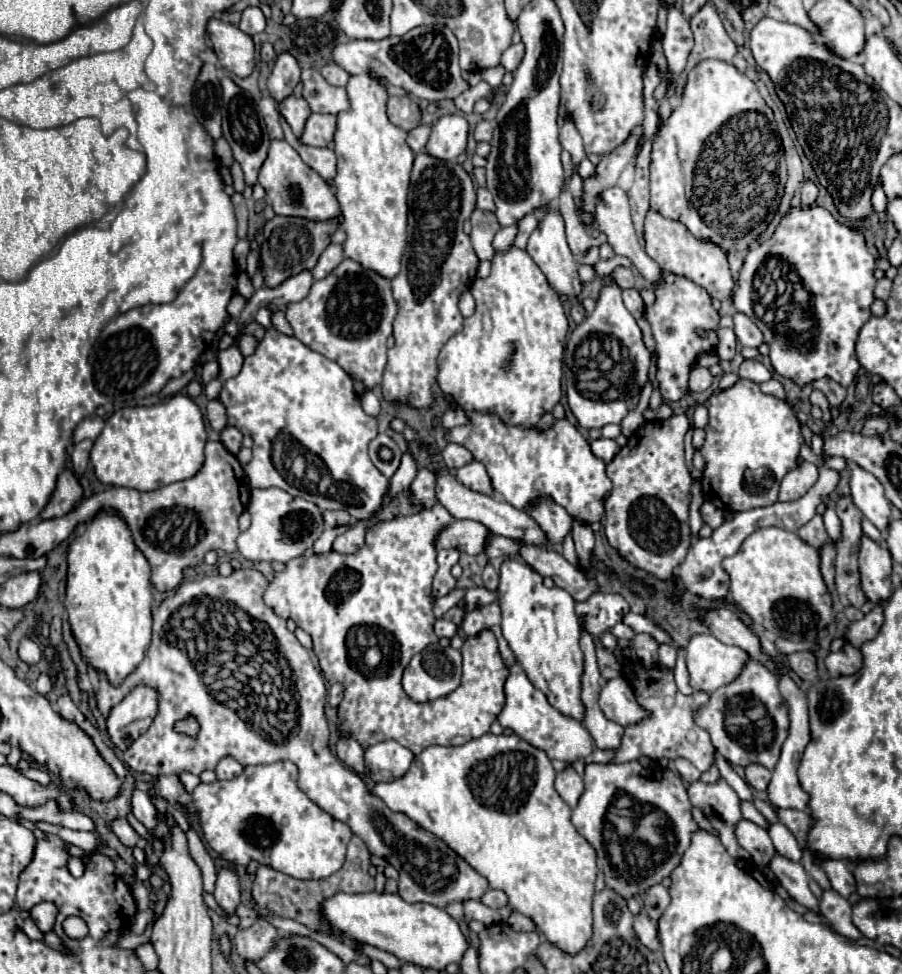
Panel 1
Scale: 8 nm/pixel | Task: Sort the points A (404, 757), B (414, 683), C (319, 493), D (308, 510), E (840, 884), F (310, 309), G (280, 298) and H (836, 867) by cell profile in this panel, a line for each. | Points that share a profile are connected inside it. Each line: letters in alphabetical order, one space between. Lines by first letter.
A
B
C
D
E H
F
G

